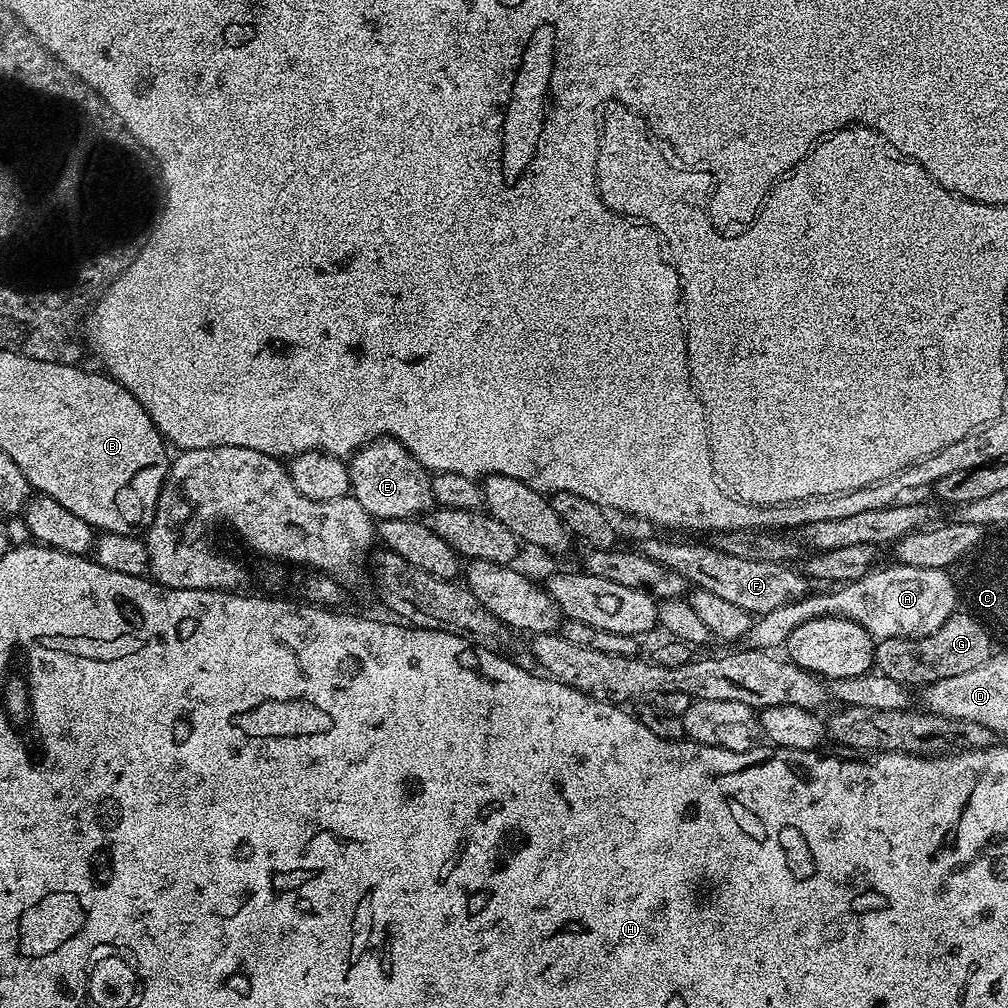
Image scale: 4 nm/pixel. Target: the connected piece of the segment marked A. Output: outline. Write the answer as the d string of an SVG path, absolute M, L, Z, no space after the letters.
M893 563L890 566L873 569L862 578L851 580L839 585L836 591L824 594L806 594L797 600L787 603L786 606L778 606L776 610L770 610L766 614L757 617L749 627L742 639L745 649L755 651L772 652L780 649L787 643L788 636L795 628L815 617L842 616L847 620L858 622L875 639L886 637L924 637L934 626L940 626L940 620L946 616L946 612L952 606L952 586L949 582L950 574L945 569L924 570L922 567L910 567L905 564Z

